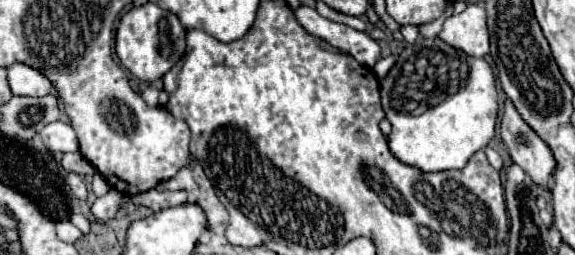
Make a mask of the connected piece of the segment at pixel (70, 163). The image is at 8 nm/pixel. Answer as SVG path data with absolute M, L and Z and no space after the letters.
M80 151L66 153L62 159L62 167L72 171L72 173L78 173L78 175L94 175L96 173L96 169L82 157Z

